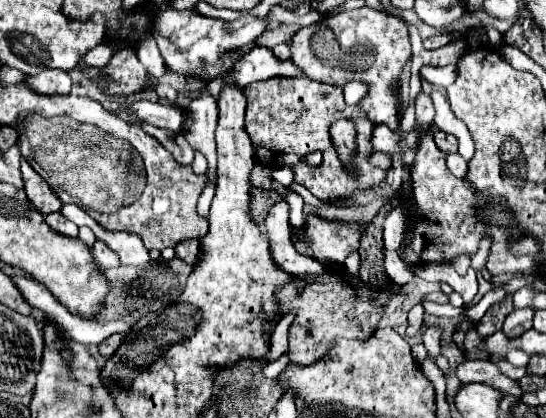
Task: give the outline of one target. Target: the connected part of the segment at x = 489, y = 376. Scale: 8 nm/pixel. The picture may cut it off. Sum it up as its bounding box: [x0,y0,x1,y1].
[454,359,522,397]

